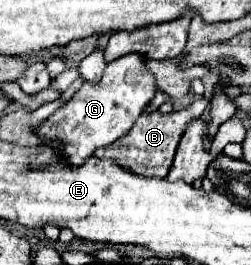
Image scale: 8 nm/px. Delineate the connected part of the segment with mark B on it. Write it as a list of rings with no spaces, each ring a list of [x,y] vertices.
[[[200,96],[186,108],[186,112],[184,110],[182,112],[170,112],[170,114],[162,114],[158,110],[156,112],[142,112],[138,122],[122,138],[118,138],[118,142],[98,150],[98,158],[112,158],[114,162],[120,162],[122,166],[126,166],[128,170],[134,170],[138,174],[164,178],[172,166],[172,158],[176,152],[178,140],[186,130],[186,124],[192,118],[202,116],[204,110],[208,108],[208,104],[210,104],[210,100]]]

